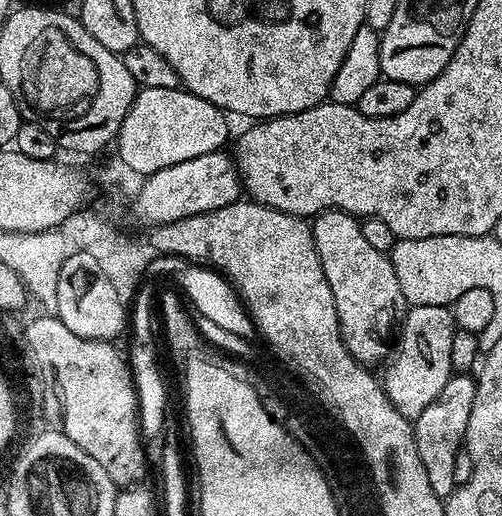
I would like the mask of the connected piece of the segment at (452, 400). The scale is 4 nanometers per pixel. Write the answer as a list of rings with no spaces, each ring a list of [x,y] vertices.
[[[460,371],[451,375],[448,383],[444,383],[444,391],[440,391],[440,395],[436,395],[436,399],[432,399],[432,403],[428,403],[428,407],[424,407],[424,411],[420,411],[420,415],[412,421],[416,451],[420,451],[420,463],[424,463],[424,472],[428,475],[428,483],[432,483],[432,491],[436,491],[436,495],[443,499],[449,497],[456,488],[456,455],[466,440],[468,415],[472,415],[472,399],[476,399],[477,386],[477,380],[469,372]]]

